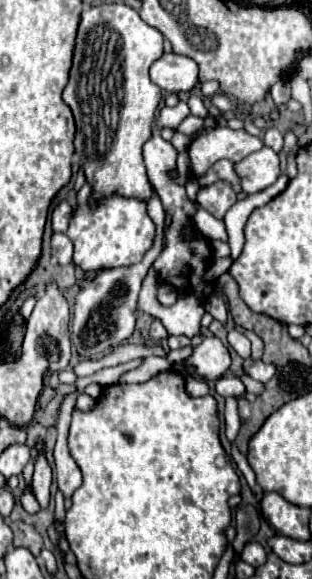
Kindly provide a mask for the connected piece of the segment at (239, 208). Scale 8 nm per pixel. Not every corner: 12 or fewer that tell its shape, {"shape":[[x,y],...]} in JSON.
{"shape":[[281,176],[259,194],[239,200],[227,214],[231,260],[243,250],[243,226],[251,212],[281,194],[289,184]]}

